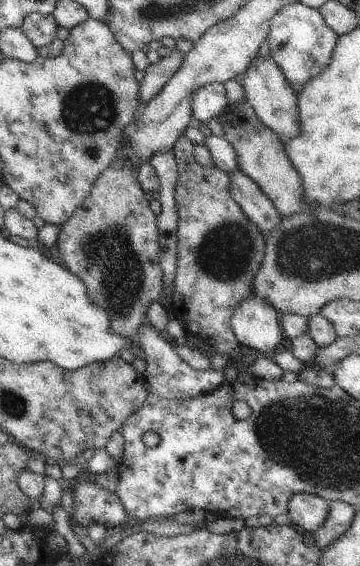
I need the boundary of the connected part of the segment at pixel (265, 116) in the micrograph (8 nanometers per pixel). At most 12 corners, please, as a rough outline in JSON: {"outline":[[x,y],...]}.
{"outline":[[273,58],[251,60],[241,85],[282,140],[299,136],[297,96]]}

